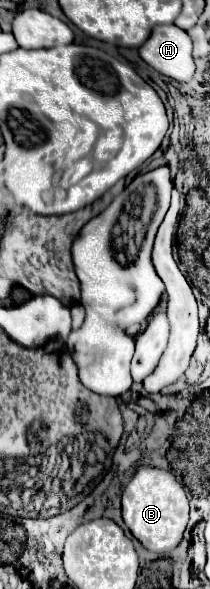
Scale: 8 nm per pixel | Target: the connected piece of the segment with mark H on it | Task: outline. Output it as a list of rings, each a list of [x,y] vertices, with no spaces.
[[[158,25],[148,41],[140,47],[140,57],[158,73],[180,83],[194,77],[192,41],[176,25]]]

